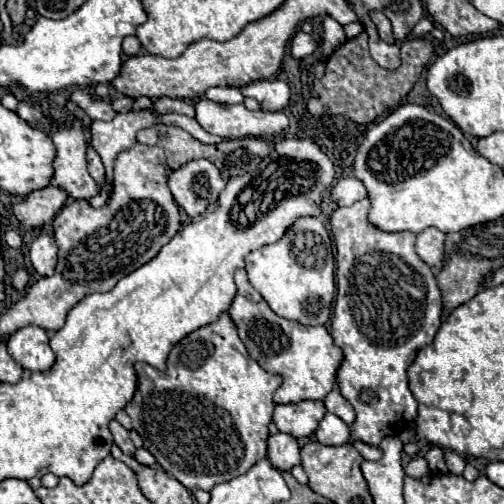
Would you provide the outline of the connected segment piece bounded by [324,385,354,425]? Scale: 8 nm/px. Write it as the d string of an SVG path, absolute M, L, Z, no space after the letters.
M338 385L326 395L324 405L326 405L326 409L328 409L330 413L338 415L346 425L350 425L350 423L354 421L354 409L352 409L352 405L348 405L348 401L340 395Z

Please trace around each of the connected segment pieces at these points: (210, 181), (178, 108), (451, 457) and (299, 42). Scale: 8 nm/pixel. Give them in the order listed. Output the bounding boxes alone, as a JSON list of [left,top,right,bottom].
[[168,159,224,217],[154,97,196,117],[446,451,466,475],[290,31,316,59]]

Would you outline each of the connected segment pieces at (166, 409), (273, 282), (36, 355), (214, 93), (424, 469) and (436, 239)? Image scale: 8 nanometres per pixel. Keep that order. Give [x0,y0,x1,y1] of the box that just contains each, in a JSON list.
[[124,313,280,493],[246,217,336,327],[8,325,54,371],[206,87,244,105],[406,455,430,479],[416,227,444,271]]

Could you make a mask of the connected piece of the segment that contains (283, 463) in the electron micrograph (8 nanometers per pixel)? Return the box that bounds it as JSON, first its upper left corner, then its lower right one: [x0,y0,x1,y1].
[268,433,300,471]

